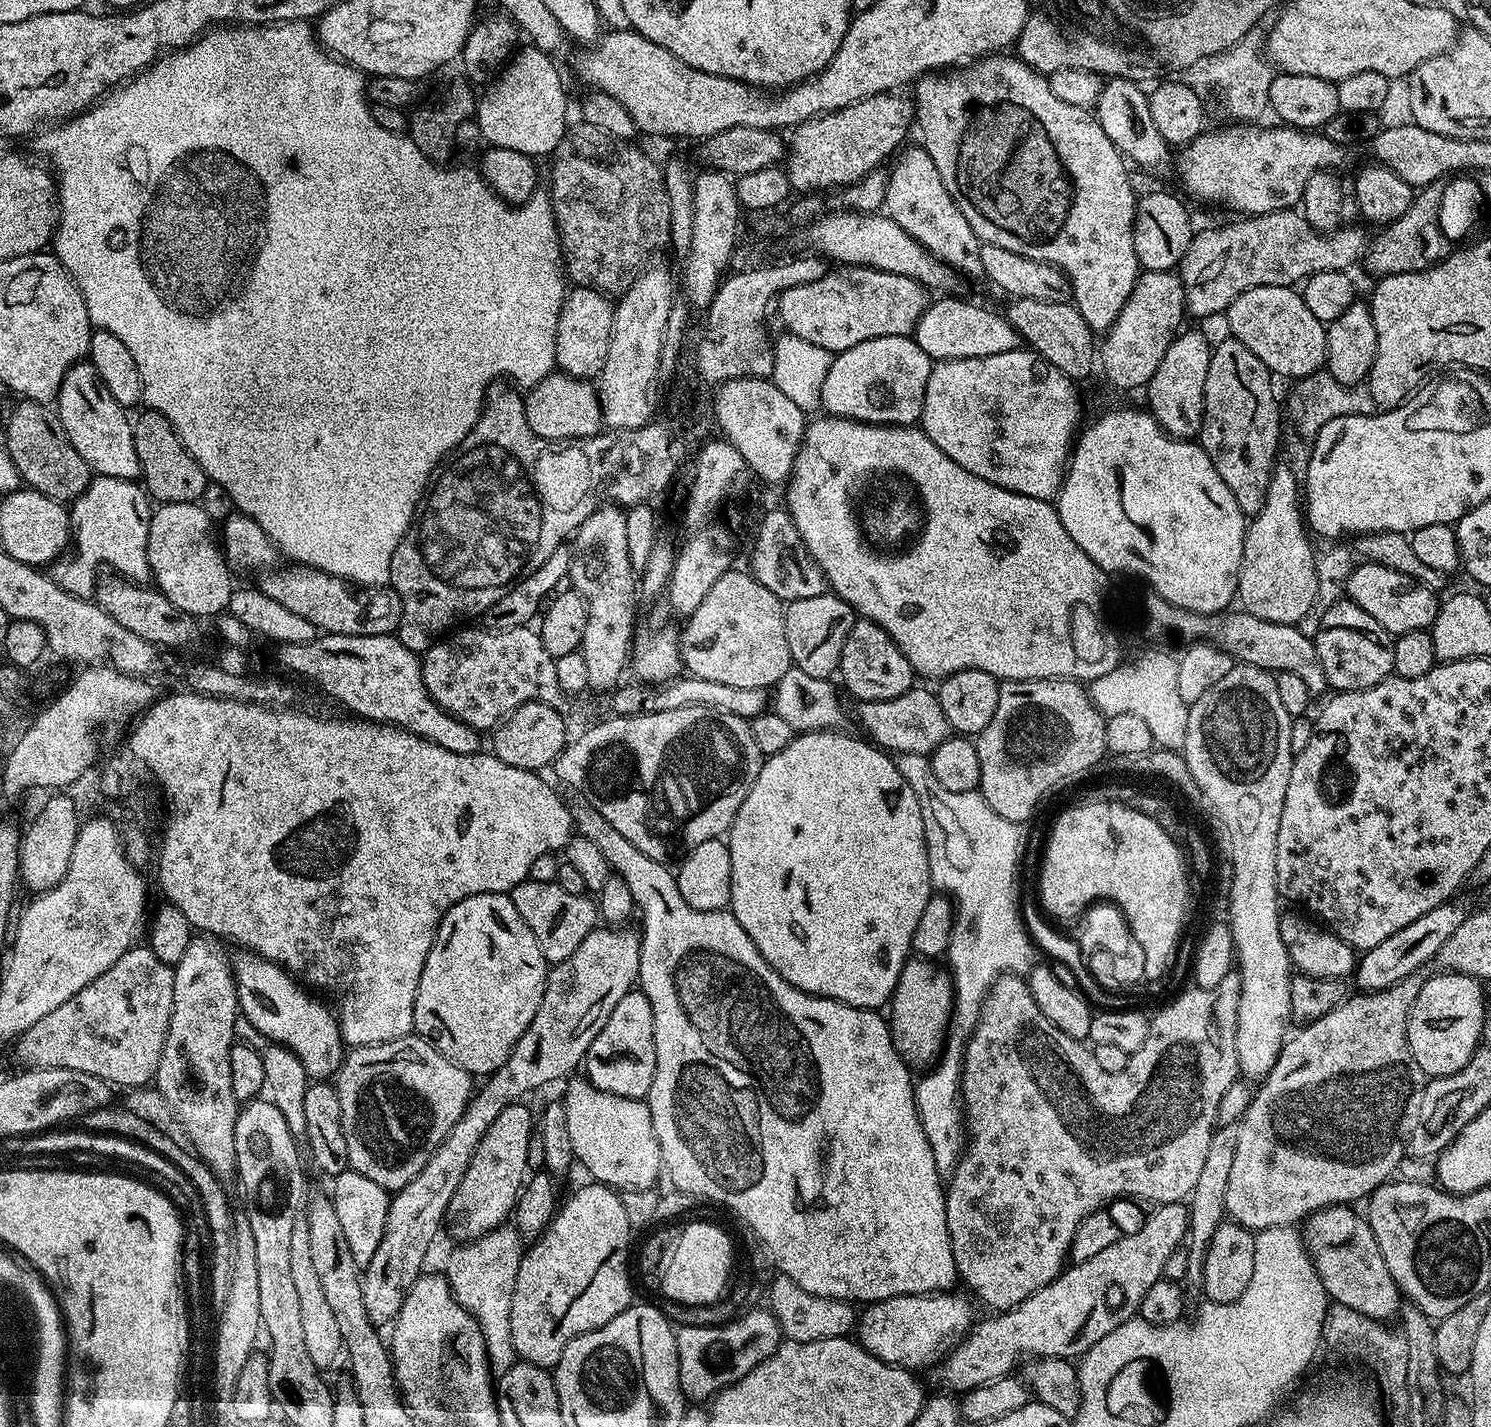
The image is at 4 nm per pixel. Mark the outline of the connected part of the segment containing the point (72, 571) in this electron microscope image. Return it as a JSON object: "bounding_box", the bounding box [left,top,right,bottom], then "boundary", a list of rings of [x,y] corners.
{"bounding_box":[58,476,153,597],"boundary":[[[109,476],[92,479],[88,489],[70,504],[74,513],[70,540],[74,548],[76,544],[76,556],[69,558],[68,565],[58,575],[62,590],[74,596],[91,597],[101,575],[100,568],[104,567],[137,586],[148,584],[152,580],[148,561],[148,527],[153,513],[148,504],[149,497],[139,483]]]}

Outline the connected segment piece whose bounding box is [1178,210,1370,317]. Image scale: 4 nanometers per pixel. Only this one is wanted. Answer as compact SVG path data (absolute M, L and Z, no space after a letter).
M1285 210L1283 212L1267 212L1261 216L1249 216L1247 218L1236 218L1233 224L1224 224L1221 228L1204 228L1195 233L1190 242L1190 246L1186 250L1186 254L1180 260L1178 265L1178 275L1184 281L1184 303L1186 312L1189 317L1192 316L1216 316L1227 313L1230 302L1234 302L1234 298L1238 298L1238 294L1242 294L1246 290L1250 290L1254 286L1282 286L1283 288L1291 288L1299 285L1308 279L1309 276L1318 274L1319 272L1343 272L1351 269L1351 264L1363 261L1364 254L1368 250L1370 243L1369 233L1364 233L1359 226L1341 226L1335 232L1320 232L1314 226L1310 226L1310 222L1306 222L1303 214L1296 210Z

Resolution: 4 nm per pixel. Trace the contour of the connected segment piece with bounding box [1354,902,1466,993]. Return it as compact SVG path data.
M1456 903L1438 905L1434 910L1430 910L1430 914L1422 914L1422 918L1414 918L1414 922L1410 922L1410 926L1398 930L1398 934L1390 934L1390 938L1386 938L1386 942L1378 942L1378 946L1367 949L1359 957L1354 973L1354 981L1356 980L1357 986L1360 987L1357 989L1361 993L1381 992L1400 983L1410 974L1431 965L1438 950L1442 950L1442 946L1446 946L1446 938L1450 938L1450 934L1454 934L1454 930L1458 930L1458 926L1462 926L1466 909Z

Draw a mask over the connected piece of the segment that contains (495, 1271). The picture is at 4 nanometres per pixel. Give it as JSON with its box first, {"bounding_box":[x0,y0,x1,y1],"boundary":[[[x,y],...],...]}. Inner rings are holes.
{"bounding_box":[423,1224,523,1375],"boundary":[[[503,1224],[478,1240],[459,1244],[445,1231],[438,1231],[430,1240],[423,1259],[423,1269],[430,1274],[442,1271],[456,1300],[479,1322],[487,1344],[489,1365],[497,1375],[504,1374],[518,1360],[510,1333],[510,1305],[523,1253],[520,1233],[515,1227]]]}

